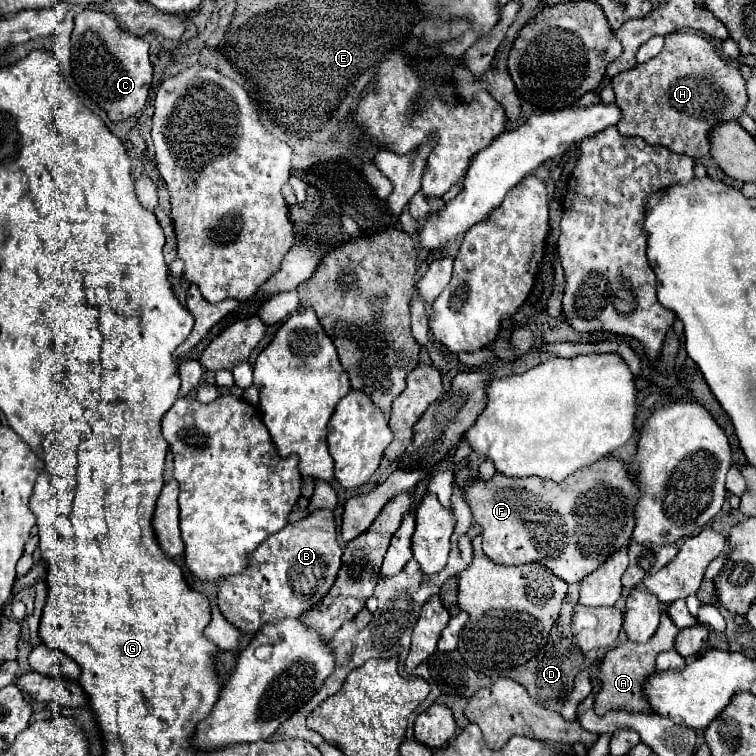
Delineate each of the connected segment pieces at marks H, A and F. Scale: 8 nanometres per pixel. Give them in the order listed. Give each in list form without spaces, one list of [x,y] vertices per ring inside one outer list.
[[[674,32],[666,36],[664,48],[652,60],[634,66],[612,78],[610,86],[616,94],[616,106],[622,112],[620,122],[616,128],[624,136],[640,136],[646,144],[664,146],[678,154],[688,154],[692,158],[708,156],[708,130],[726,120],[738,120],[746,106],[746,82],[738,68],[728,66],[718,52],[714,50],[712,42],[698,34],[688,32]]]
[[[664,612],[662,622],[656,630],[656,634],[646,644],[636,642],[624,642],[610,650],[600,666],[600,680],[602,680],[602,692],[596,696],[596,712],[604,714],[608,710],[628,710],[628,712],[654,712],[648,704],[648,698],[644,696],[644,684],[656,670],[656,656],[660,652],[674,650],[674,640],[678,636],[680,628],[672,622],[672,618]]]
[[[612,456],[574,472],[560,484],[496,474],[490,482],[472,480],[464,490],[474,520],[482,526],[482,550],[488,558],[498,564],[540,562],[570,584],[594,572],[612,552],[630,542],[636,492],[626,466]]]

